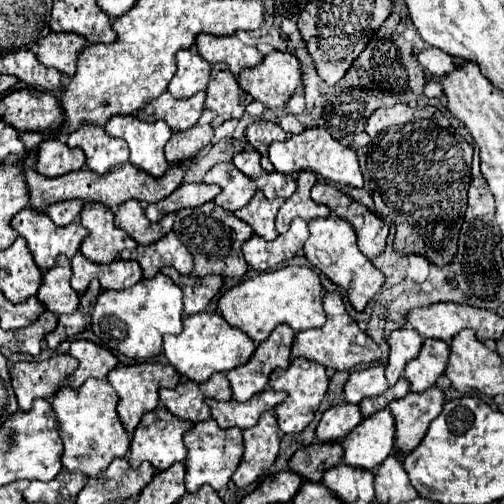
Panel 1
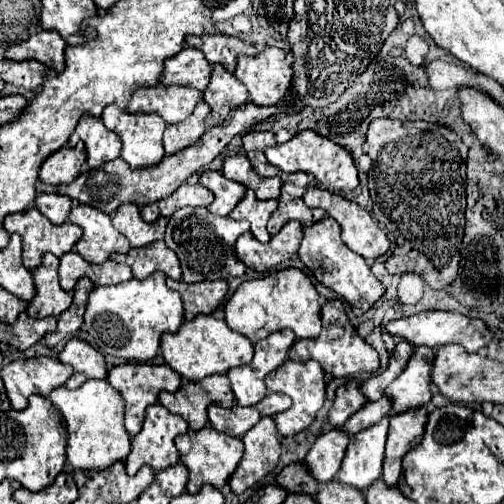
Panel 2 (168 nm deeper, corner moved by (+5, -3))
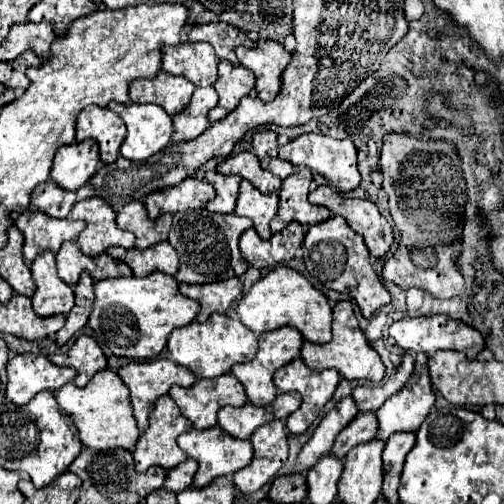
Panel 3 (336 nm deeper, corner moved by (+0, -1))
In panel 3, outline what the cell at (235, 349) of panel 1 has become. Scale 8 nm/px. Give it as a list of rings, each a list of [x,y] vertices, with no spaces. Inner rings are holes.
[[[212,313],[208,321],[198,323],[192,321],[190,325],[182,329],[174,329],[168,337],[168,351],[172,353],[172,359],[188,367],[198,379],[212,379],[222,373],[228,373],[232,365],[236,363],[248,363],[256,357],[256,335],[250,333],[238,319],[230,319],[228,315]]]

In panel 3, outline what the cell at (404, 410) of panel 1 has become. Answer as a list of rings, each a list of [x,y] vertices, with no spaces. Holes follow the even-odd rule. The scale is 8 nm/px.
[[[412,431],[394,433],[386,441],[386,449],[382,453],[382,459],[384,459],[382,493],[384,493],[386,501],[390,501],[390,503],[398,503],[398,485],[400,485],[402,465],[404,465],[408,451],[414,447],[414,443],[416,443],[416,433],[412,433]]]

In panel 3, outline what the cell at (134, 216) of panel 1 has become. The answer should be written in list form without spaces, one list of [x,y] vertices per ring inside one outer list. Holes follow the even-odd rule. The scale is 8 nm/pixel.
[[[132,201],[116,215],[116,223],[120,229],[132,231],[136,235],[136,249],[146,249],[154,243],[166,241],[168,229],[172,225],[172,215],[164,213],[156,221],[152,221],[144,203]]]

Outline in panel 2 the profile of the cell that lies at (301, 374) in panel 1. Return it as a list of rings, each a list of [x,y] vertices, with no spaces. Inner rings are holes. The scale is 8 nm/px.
[[[287,359],[281,367],[277,367],[277,371],[273,371],[265,377],[265,385],[267,385],[269,393],[283,393],[293,399],[293,407],[275,417],[277,429],[285,437],[297,435],[299,431],[309,427],[315,419],[315,413],[323,407],[323,401],[325,401],[325,371],[317,361],[295,363],[291,359]]]

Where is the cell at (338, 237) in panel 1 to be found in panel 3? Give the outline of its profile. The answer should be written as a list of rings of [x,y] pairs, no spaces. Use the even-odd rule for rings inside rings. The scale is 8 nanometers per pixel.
[[[332,215],[330,219],[326,219],[318,225],[312,225],[306,233],[302,247],[304,247],[302,259],[306,263],[308,273],[312,275],[314,283],[318,287],[328,287],[328,289],[348,293],[350,297],[354,297],[366,319],[370,319],[376,309],[380,309],[382,305],[386,305],[390,301],[390,293],[384,287],[382,279],[376,275],[376,271],[370,263],[370,253],[362,241],[362,237],[358,237],[358,233],[354,233],[342,217]]]

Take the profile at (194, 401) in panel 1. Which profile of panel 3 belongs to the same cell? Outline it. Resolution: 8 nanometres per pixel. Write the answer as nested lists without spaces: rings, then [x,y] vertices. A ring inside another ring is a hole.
[[[226,373],[214,379],[198,379],[190,389],[174,385],[168,395],[182,409],[182,415],[192,421],[194,429],[208,429],[218,423],[218,409],[232,405],[240,385],[234,375]]]

